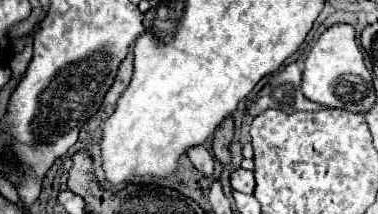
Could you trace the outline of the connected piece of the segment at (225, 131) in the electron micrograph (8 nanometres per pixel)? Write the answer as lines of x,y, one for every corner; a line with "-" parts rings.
227,116
223,124
219,124
219,130
215,130
213,136
213,154
219,162
229,162
229,142
233,140
233,118

